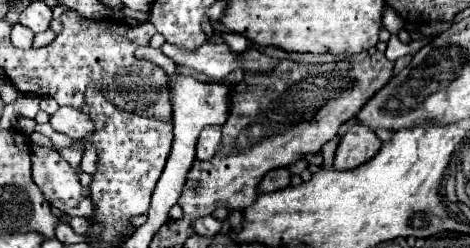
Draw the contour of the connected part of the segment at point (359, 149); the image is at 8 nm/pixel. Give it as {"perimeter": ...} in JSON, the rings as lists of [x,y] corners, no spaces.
{"perimeter":[[[354,124],[348,128],[348,132],[342,136],[336,158],[334,158],[334,168],[336,170],[352,170],[366,160],[370,160],[382,146],[382,140],[374,134],[364,124]]]}

